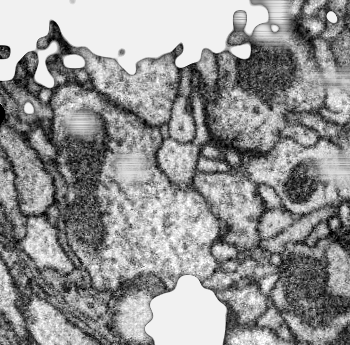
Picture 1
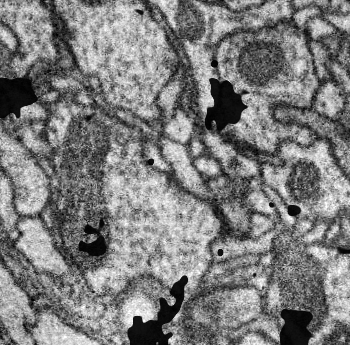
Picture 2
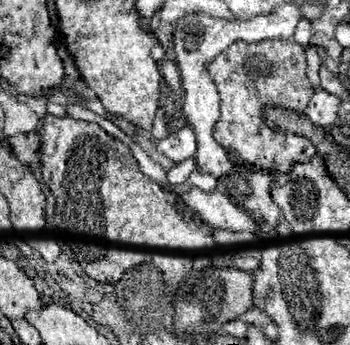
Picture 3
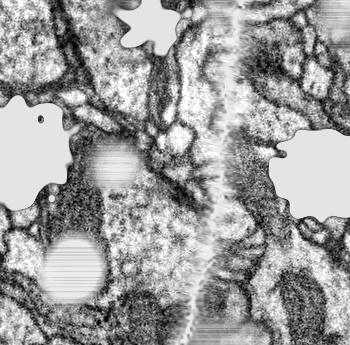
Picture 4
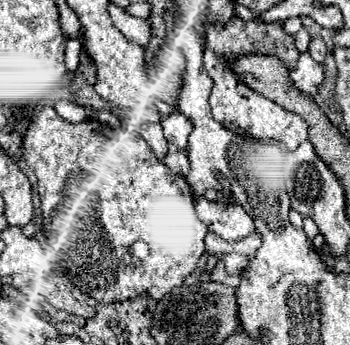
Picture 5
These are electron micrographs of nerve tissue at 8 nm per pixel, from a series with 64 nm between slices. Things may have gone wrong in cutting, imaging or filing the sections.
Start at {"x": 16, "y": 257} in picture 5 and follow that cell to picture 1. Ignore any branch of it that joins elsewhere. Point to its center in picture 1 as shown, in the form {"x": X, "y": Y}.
{"x": 41, "y": 244}

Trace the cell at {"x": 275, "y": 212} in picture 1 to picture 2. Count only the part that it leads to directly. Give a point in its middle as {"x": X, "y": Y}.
{"x": 261, "y": 224}

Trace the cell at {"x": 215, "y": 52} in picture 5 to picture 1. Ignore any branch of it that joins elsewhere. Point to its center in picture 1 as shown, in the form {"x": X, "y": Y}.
{"x": 267, "y": 68}

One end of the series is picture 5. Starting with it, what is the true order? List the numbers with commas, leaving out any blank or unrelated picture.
5, 4, 3, 2, 1

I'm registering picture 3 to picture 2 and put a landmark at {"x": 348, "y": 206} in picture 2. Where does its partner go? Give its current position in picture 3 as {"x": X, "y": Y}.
{"x": 349, "y": 223}

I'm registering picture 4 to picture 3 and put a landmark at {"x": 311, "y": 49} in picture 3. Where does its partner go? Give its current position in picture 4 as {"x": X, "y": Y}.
{"x": 312, "y": 28}

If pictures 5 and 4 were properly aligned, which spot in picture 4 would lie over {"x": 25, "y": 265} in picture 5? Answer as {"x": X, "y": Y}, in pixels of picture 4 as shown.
{"x": 24, "y": 267}

